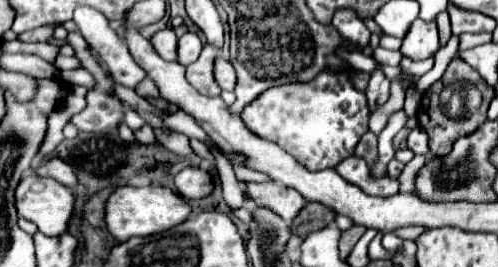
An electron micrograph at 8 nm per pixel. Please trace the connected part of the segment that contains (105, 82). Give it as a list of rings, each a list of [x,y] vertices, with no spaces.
[[[74,31],[74,33],[68,33],[68,45],[72,45],[72,49],[74,49],[74,55],[76,55],[76,59],[80,61],[80,67],[82,69],[86,69],[92,77],[94,77],[94,87],[90,87],[88,89],[88,93],[86,93],[86,107],[84,107],[84,111],[80,111],[78,115],[74,115],[72,117],[72,123],[80,129],[80,131],[84,131],[84,133],[112,133],[112,131],[116,131],[116,127],[122,123],[122,119],[124,119],[124,105],[122,105],[122,101],[112,93],[114,91],[114,79],[112,79],[112,75],[98,63],[98,59],[92,55],[92,51],[90,51],[90,45],[86,43],[86,39],[78,33],[78,31]]]

